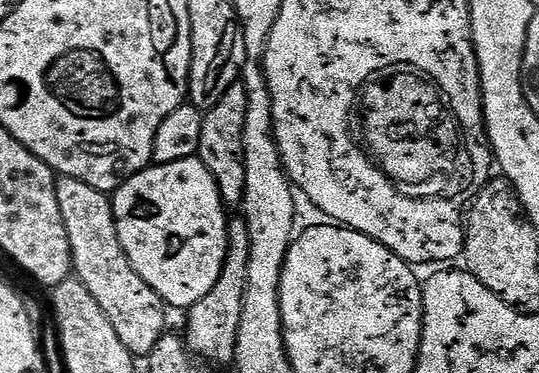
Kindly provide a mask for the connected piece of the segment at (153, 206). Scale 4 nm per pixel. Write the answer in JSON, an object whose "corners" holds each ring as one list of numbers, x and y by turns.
{"corners":[[198,156,168,165,152,164,123,182,113,194,117,235,128,261,171,309,187,311,217,283,225,263,228,214,213,175]]}

